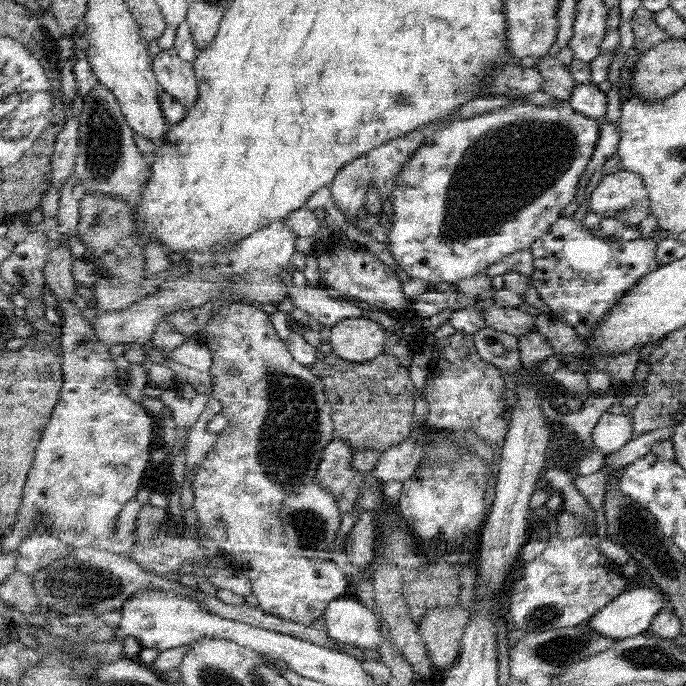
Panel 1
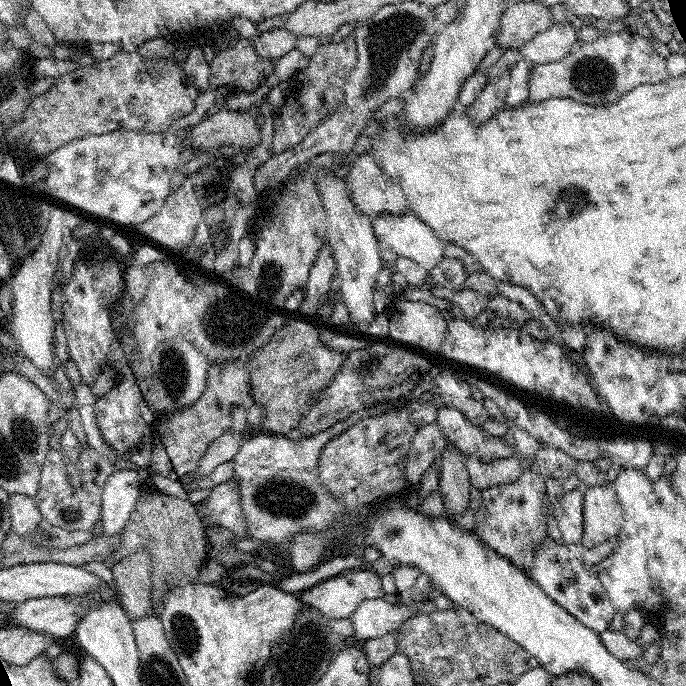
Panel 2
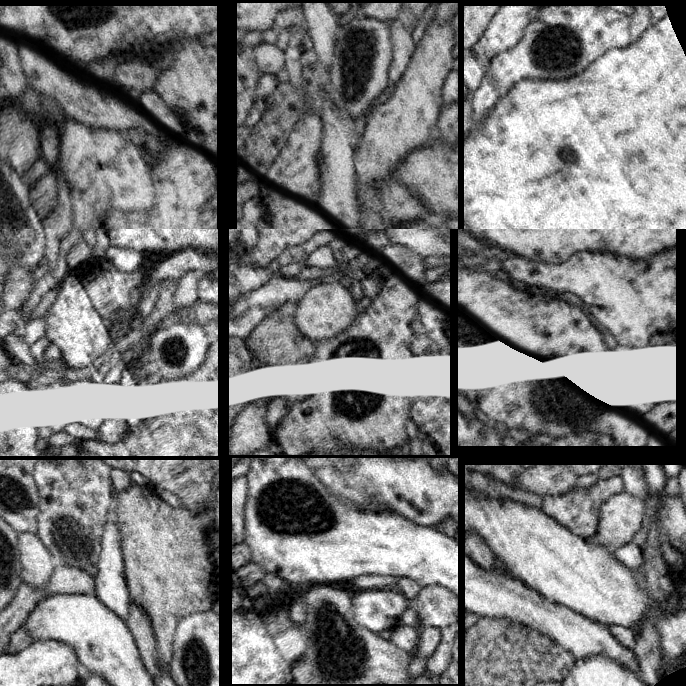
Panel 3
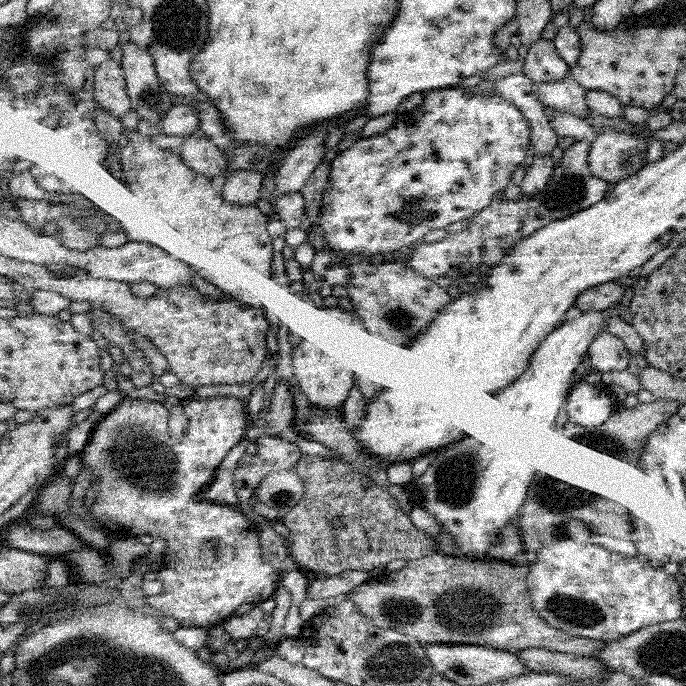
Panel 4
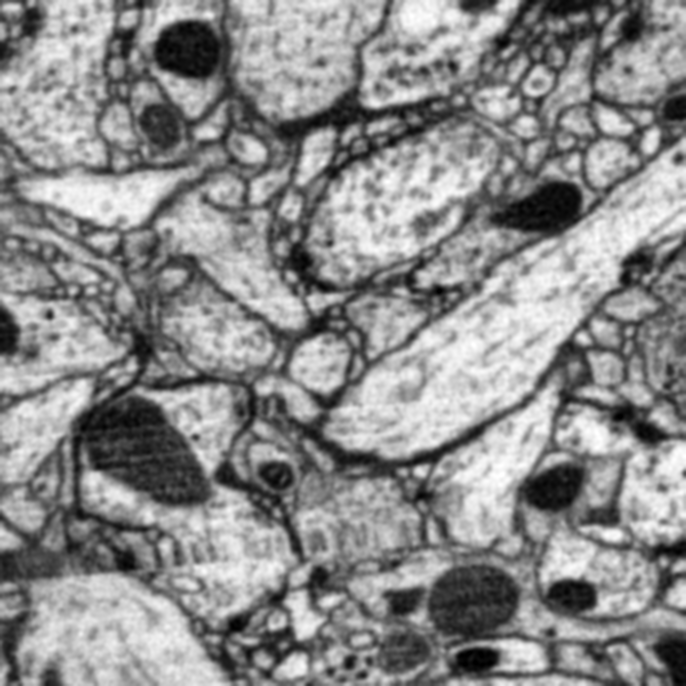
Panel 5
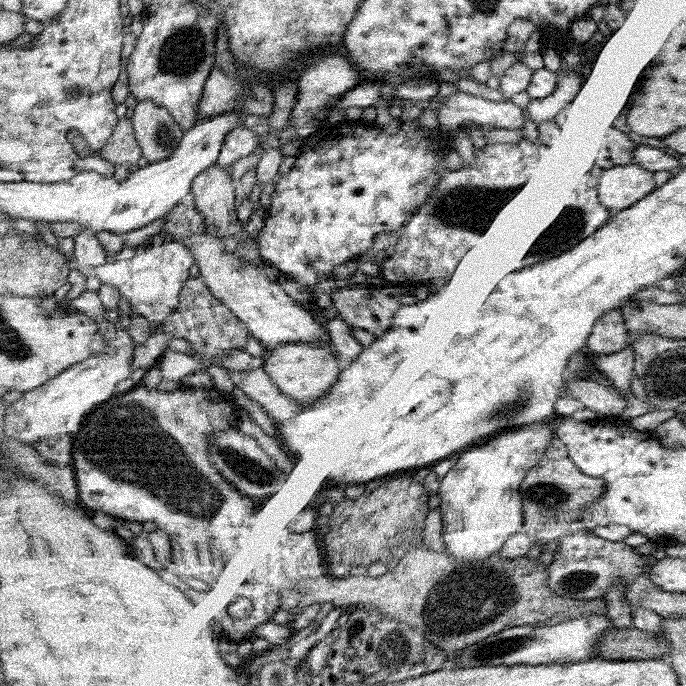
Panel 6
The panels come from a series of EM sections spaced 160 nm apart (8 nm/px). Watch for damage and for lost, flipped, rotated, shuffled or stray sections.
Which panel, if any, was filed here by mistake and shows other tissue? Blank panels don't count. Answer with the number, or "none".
none

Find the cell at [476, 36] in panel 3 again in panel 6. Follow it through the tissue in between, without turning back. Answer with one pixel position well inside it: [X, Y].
[121, 148]

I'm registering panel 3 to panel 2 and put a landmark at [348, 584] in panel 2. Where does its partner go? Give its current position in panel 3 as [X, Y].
[375, 599]

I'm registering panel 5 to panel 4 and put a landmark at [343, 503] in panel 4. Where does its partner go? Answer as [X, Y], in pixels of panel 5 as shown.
[345, 492]

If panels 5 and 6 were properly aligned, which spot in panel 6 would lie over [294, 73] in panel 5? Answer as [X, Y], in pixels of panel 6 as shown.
[273, 48]

